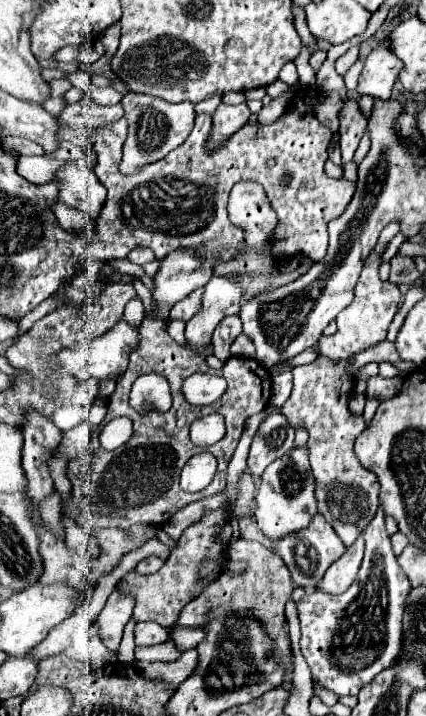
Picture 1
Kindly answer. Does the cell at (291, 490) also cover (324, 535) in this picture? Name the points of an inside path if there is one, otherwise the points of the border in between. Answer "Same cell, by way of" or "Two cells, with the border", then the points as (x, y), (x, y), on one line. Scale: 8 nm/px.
Two cells, with the border (276, 543), (279, 539), (285, 538), (287, 535), (295, 534), (296, 532), (299, 532), (300, 530), (307, 528), (310, 525), (311, 519), (317, 513)

